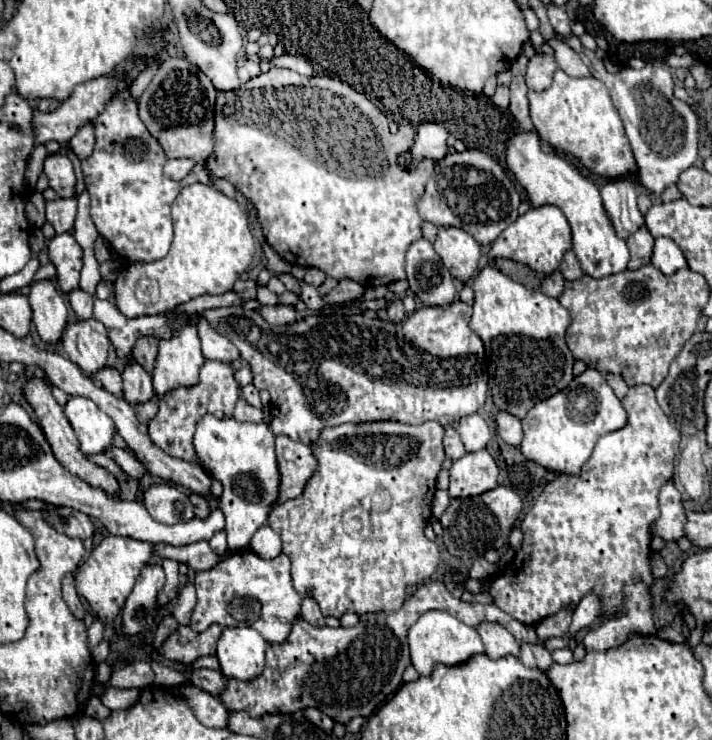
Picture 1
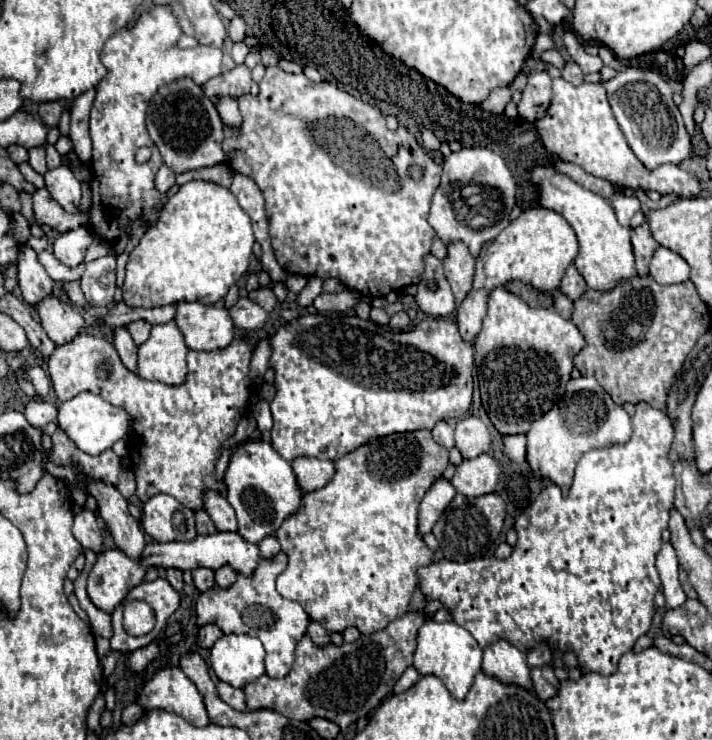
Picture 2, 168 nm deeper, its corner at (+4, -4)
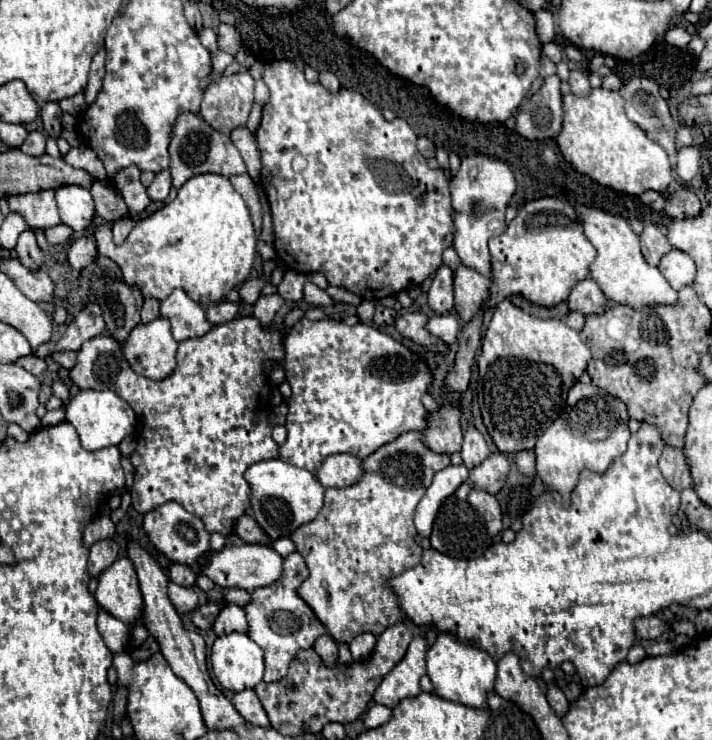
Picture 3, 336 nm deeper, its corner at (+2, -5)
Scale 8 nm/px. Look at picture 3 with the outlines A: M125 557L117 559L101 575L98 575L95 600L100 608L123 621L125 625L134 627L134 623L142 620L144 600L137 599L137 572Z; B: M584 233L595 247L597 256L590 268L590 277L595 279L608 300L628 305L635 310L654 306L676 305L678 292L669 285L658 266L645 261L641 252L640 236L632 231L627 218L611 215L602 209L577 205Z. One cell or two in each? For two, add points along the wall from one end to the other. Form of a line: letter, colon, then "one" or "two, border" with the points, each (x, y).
A: one
B: one

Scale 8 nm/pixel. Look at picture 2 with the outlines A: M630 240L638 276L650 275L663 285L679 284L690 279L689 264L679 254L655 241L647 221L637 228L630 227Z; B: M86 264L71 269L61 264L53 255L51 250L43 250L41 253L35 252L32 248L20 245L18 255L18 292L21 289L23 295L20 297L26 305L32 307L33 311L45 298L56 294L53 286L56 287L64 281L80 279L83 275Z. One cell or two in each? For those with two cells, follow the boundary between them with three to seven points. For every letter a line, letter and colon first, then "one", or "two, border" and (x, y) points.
A: two, border (659, 245), (649, 260), (649, 274)
B: two, border (38, 253), (37, 260), (55, 284)

